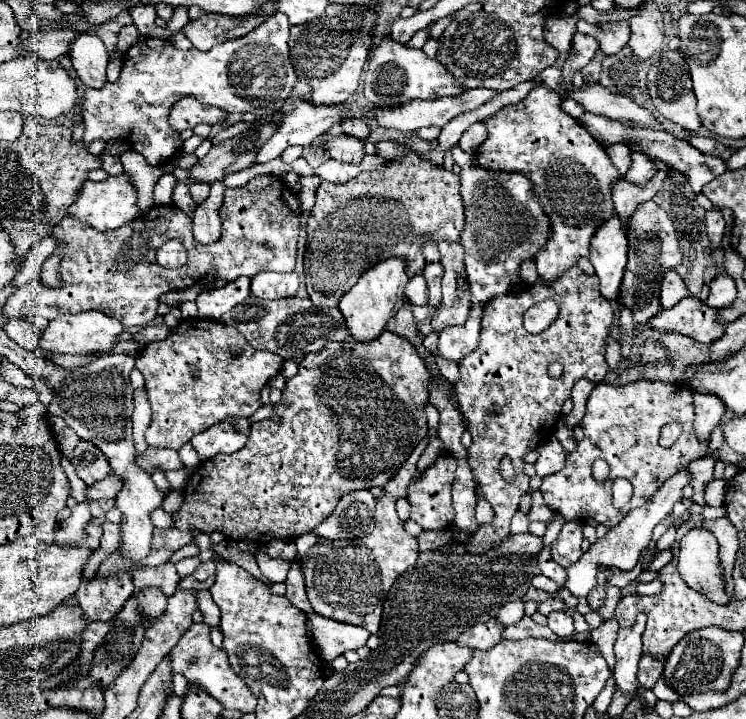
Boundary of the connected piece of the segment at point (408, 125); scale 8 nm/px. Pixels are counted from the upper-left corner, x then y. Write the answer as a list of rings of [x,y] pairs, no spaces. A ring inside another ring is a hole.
[[[469,89],[463,97],[439,97],[439,101],[411,101],[403,109],[375,109],[367,117],[375,117],[381,127],[399,131],[417,131],[421,127],[445,127],[459,113],[477,109],[495,95],[491,89]]]

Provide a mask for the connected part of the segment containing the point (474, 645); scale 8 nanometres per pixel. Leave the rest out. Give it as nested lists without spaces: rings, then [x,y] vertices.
[[[489,619],[485,625],[473,625],[465,633],[461,633],[455,639],[455,643],[461,647],[485,651],[485,649],[491,649],[491,645],[495,645],[497,641],[501,641],[501,629],[503,629],[501,623],[497,623],[495,619]]]

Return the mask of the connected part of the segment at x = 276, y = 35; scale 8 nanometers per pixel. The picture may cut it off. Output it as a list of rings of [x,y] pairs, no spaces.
[[[275,13],[241,39],[225,41],[203,53],[197,49],[179,51],[167,39],[143,39],[127,51],[127,61],[117,83],[83,93],[81,115],[85,123],[83,141],[123,139],[141,153],[149,165],[165,163],[179,149],[183,139],[169,127],[169,111],[181,97],[195,97],[201,103],[217,105],[227,113],[255,113],[257,117],[281,111],[297,75],[289,59],[289,21]]]

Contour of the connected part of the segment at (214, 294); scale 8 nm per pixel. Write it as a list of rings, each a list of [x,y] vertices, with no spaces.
[[[241,277],[233,283],[227,283],[221,289],[213,289],[207,293],[201,293],[197,297],[197,317],[201,319],[219,319],[223,313],[233,309],[235,305],[243,303],[251,295],[249,291],[249,279]]]

